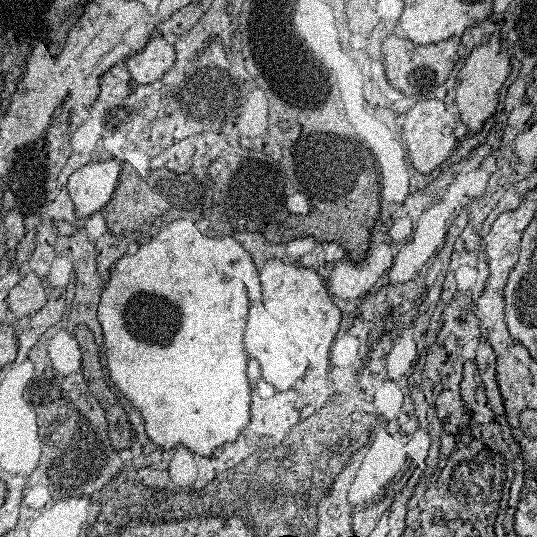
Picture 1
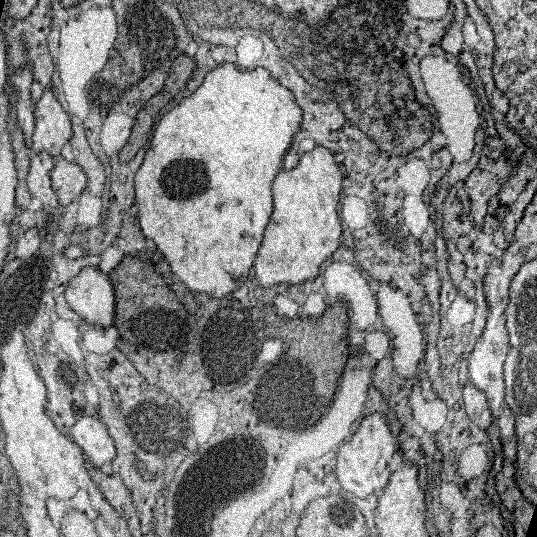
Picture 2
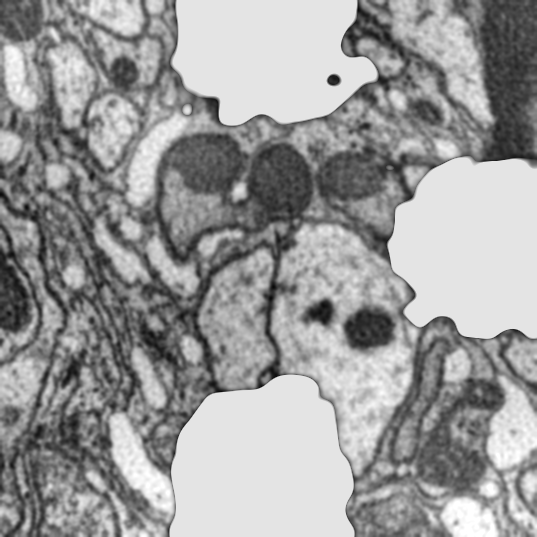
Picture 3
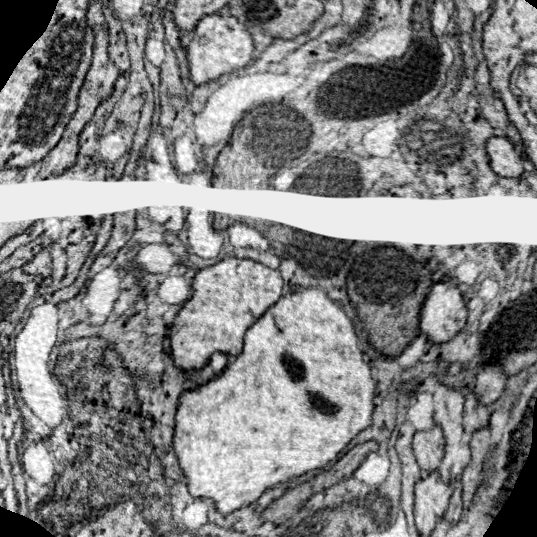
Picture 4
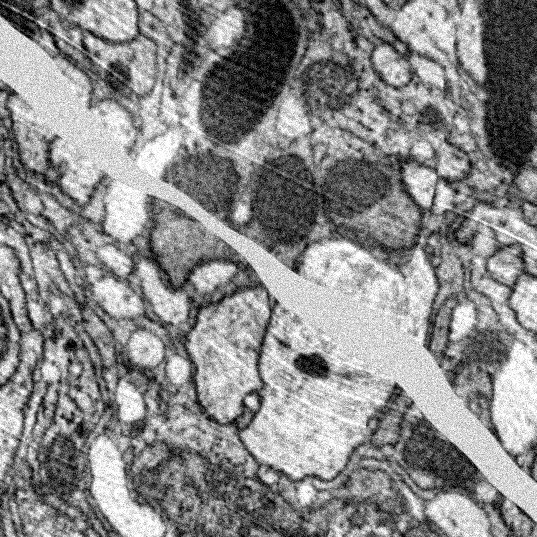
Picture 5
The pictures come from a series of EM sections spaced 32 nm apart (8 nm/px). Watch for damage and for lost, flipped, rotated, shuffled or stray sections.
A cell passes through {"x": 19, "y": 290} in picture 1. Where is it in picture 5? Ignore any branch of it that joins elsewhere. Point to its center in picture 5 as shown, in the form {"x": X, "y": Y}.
{"x": 505, "y": 264}

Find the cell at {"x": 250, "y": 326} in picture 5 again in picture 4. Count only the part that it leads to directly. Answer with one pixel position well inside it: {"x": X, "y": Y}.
{"x": 230, "y": 294}

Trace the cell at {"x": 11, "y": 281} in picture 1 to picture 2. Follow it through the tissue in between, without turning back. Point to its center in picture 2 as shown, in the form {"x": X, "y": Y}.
{"x": 38, "y": 179}

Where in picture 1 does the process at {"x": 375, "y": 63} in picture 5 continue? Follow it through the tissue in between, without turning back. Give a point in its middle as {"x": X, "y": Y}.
{"x": 158, "y": 56}

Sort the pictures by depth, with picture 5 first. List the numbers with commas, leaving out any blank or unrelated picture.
5, 4, 3, 2, 1

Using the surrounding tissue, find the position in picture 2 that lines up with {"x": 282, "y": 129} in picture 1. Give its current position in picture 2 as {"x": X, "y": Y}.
{"x": 231, "y": 417}

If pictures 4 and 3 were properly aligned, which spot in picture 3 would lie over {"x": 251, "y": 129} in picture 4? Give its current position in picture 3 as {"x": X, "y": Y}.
{"x": 176, "y": 171}

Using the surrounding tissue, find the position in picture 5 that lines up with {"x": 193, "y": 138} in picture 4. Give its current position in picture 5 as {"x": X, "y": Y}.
{"x": 116, "y": 240}

